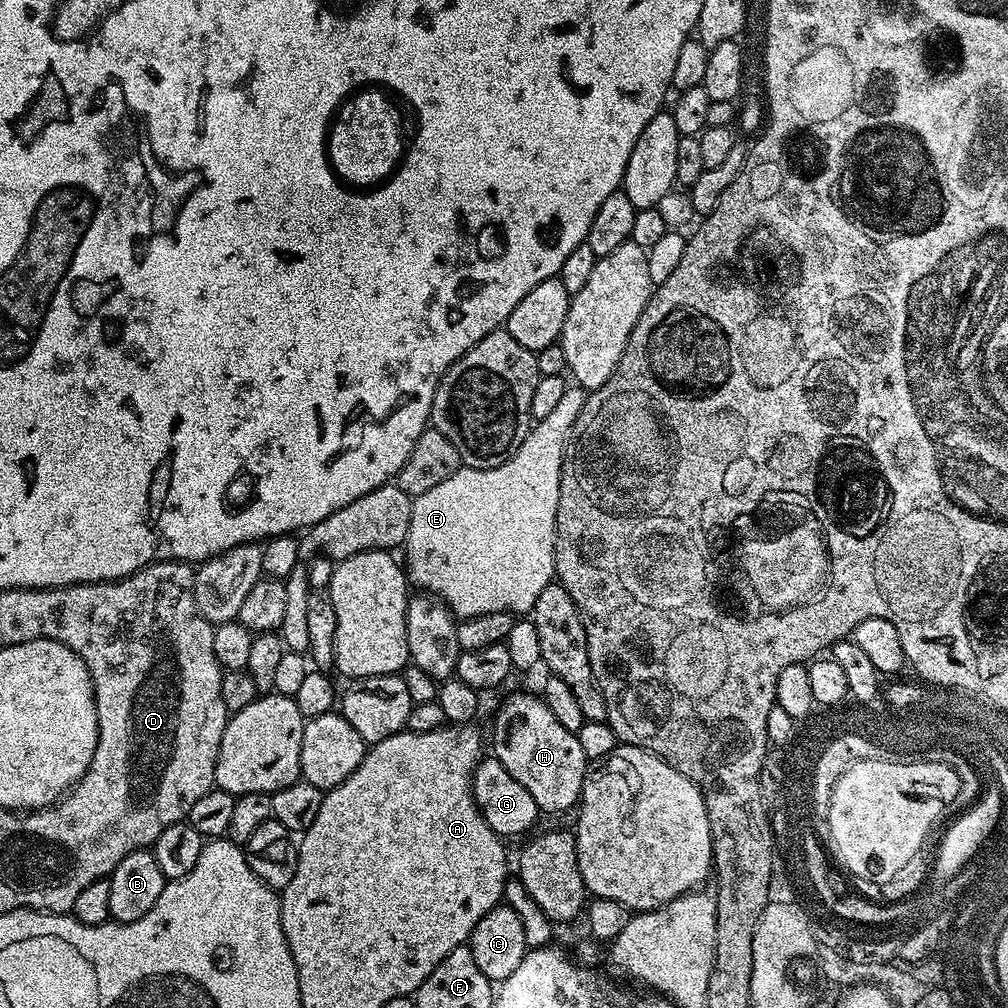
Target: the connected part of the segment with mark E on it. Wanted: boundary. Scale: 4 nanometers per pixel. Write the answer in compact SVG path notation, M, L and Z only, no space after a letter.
M570 386L562 394L558 407L547 418L529 427L528 437L510 459L497 468L469 468L461 466L446 482L415 497L410 510L410 530L402 545L406 575L417 589L439 596L452 611L453 617L469 620L482 614L531 613L538 594L553 583L556 571L556 511L560 471L564 465L564 451L572 435L574 422L582 414L585 389Z

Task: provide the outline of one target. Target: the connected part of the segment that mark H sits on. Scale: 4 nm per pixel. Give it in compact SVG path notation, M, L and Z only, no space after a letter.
M539 695L512 696L501 706L492 728L490 748L496 751L494 759L502 762L510 775L530 790L530 798L534 798L541 813L564 812L579 805L584 774L590 762L586 754L582 754L582 742L578 742L576 733L566 730L566 726L550 714L550 706L546 706Z

